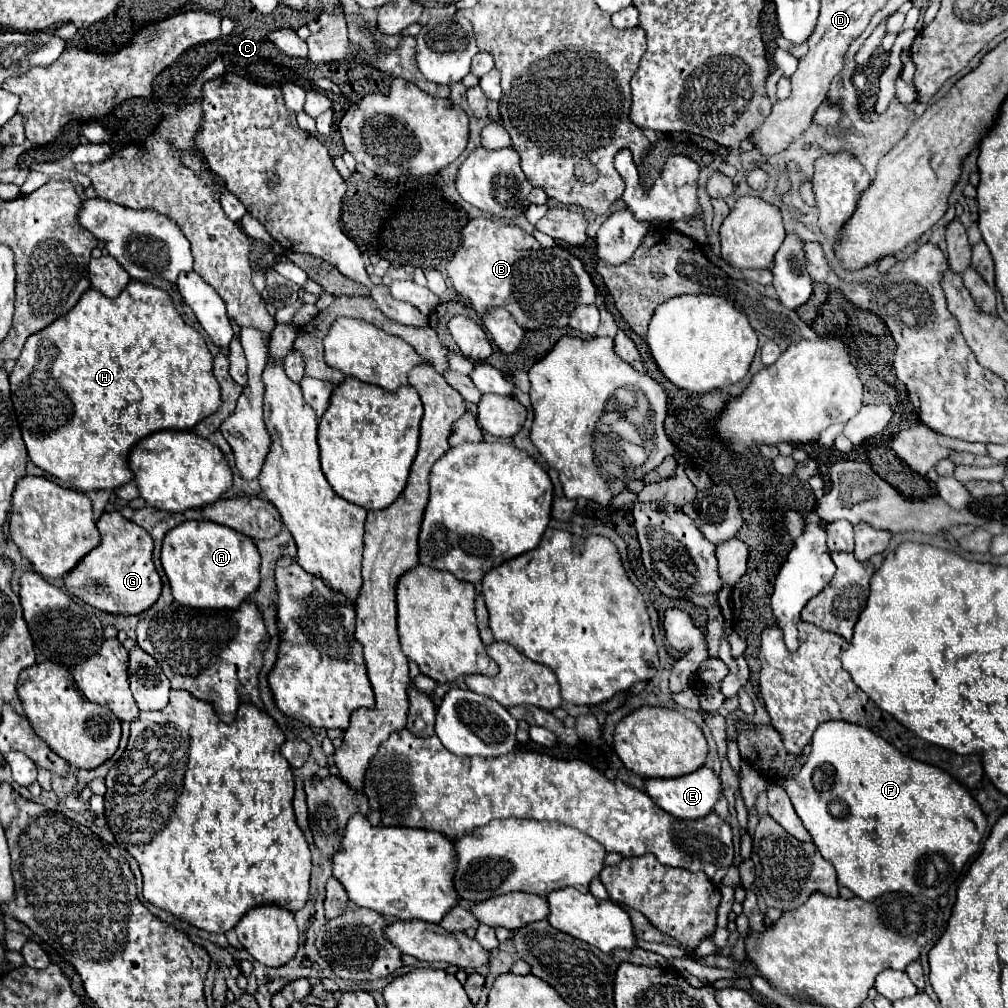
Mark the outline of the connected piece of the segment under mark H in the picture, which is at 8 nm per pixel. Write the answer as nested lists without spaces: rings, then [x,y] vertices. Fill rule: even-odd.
[[[132,280],[116,300],[110,300],[102,296],[98,290],[90,288],[86,294],[82,294],[74,310],[70,310],[70,314],[62,316],[60,320],[54,320],[50,326],[46,326],[46,330],[32,334],[26,340],[22,354],[16,360],[14,370],[10,372],[10,388],[12,388],[14,410],[18,416],[18,424],[20,424],[22,438],[28,448],[30,460],[44,472],[64,482],[72,482],[80,490],[114,490],[130,482],[132,472],[126,466],[126,458],[128,458],[130,448],[138,440],[150,436],[152,432],[160,432],[160,430],[190,430],[196,422],[200,422],[202,418],[210,416],[214,410],[220,408],[220,384],[212,374],[212,354],[208,352],[206,342],[192,326],[188,326],[182,320],[168,292],[154,288],[150,284],[144,284],[144,282],[136,282],[136,280]]]

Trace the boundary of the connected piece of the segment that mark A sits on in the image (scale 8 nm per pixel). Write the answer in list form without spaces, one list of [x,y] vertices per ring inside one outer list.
[[[188,520],[172,528],[164,536],[160,560],[172,596],[190,608],[238,608],[260,584],[260,554],[252,538],[210,520]]]

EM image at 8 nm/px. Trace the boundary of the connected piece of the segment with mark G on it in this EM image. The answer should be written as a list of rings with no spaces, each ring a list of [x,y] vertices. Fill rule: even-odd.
[[[120,512],[102,514],[96,526],[100,532],[100,546],[90,550],[82,562],[78,562],[72,572],[64,576],[66,590],[108,614],[140,614],[148,610],[158,600],[162,590],[160,574],[152,564],[150,534],[138,524],[126,520]],[[100,574],[104,574],[104,582]]]

